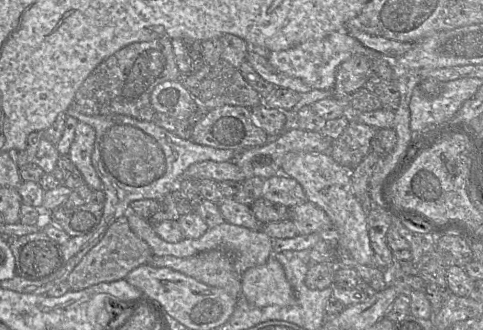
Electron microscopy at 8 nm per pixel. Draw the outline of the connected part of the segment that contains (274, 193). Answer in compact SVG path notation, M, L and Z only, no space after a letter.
M278 173L264 183L262 198L293 208L307 201L302 186L292 177Z

